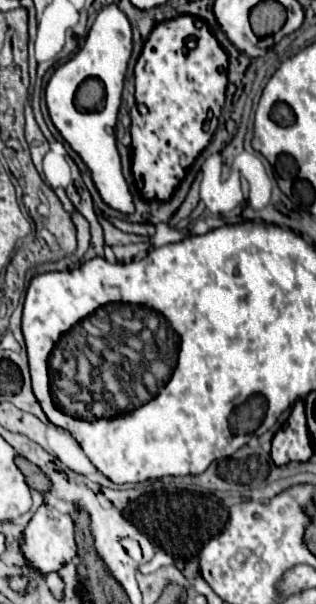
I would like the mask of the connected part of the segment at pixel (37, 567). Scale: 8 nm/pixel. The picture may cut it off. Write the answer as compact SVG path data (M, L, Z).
M40 505L38 511L32 515L28 525L22 531L20 553L26 561L32 563L32 569L38 573L40 579L46 579L48 573L62 569L76 557L76 541L74 541L74 523L70 515L58 513L50 505Z

